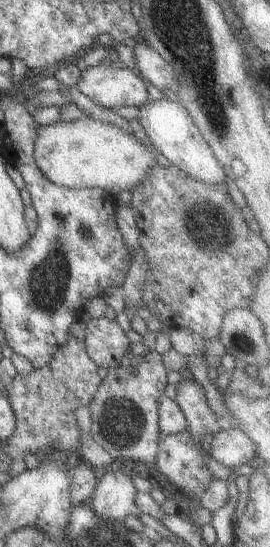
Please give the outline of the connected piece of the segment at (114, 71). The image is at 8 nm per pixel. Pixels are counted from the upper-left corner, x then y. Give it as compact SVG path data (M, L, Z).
M103 62L81 71L74 85L88 100L107 109L140 106L148 100L144 83L132 70Z

